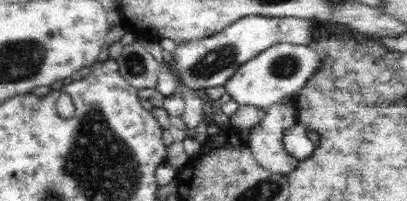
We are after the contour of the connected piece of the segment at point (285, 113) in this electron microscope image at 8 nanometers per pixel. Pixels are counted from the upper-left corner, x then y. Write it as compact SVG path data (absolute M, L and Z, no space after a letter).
M285 98L264 110L266 116L250 129L248 147L262 168L277 175L289 175L299 160L282 147L282 130L297 123L294 98Z

